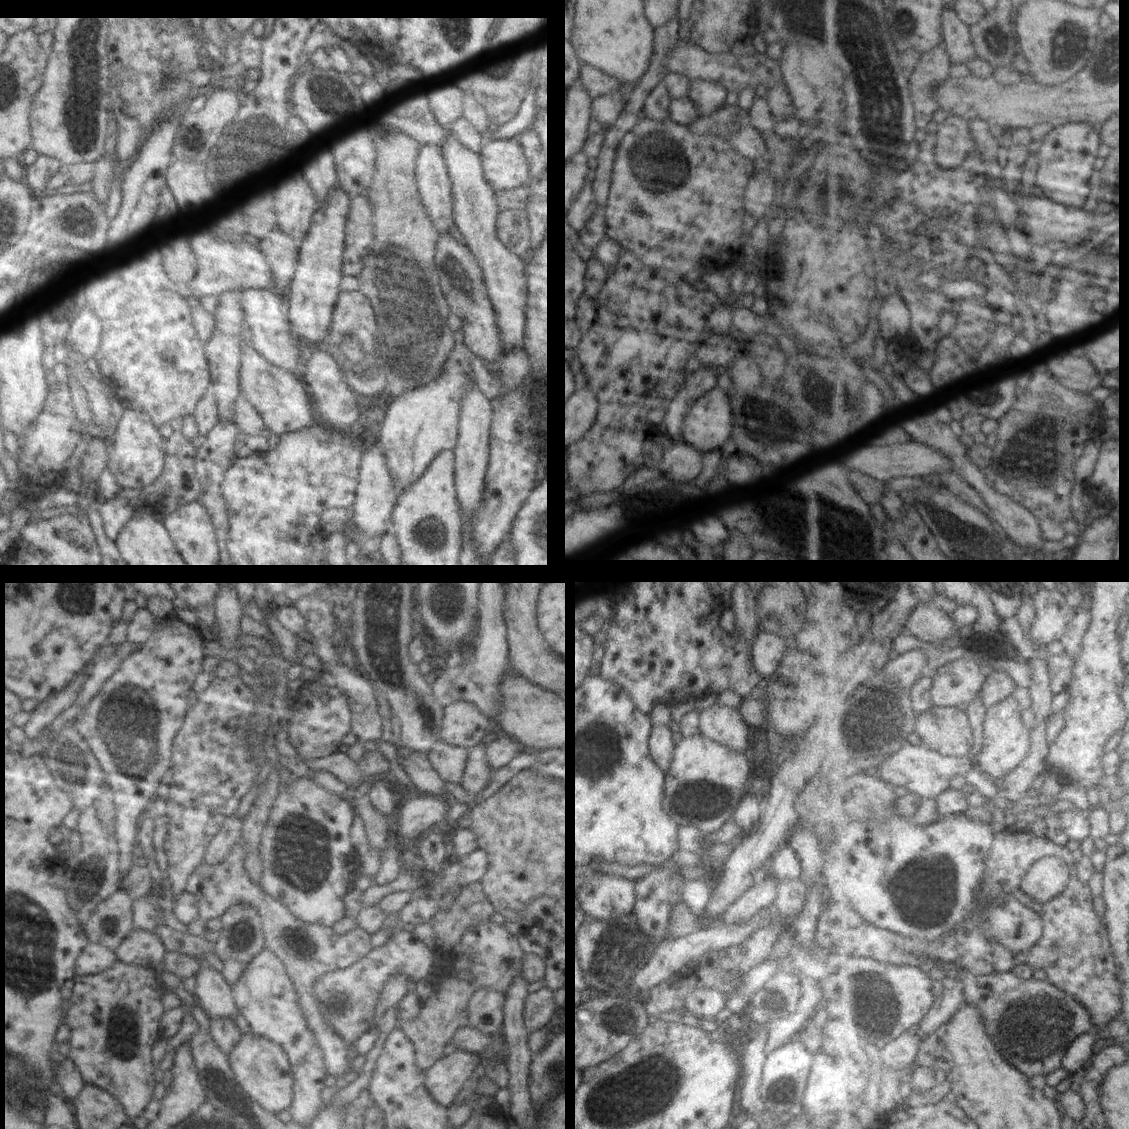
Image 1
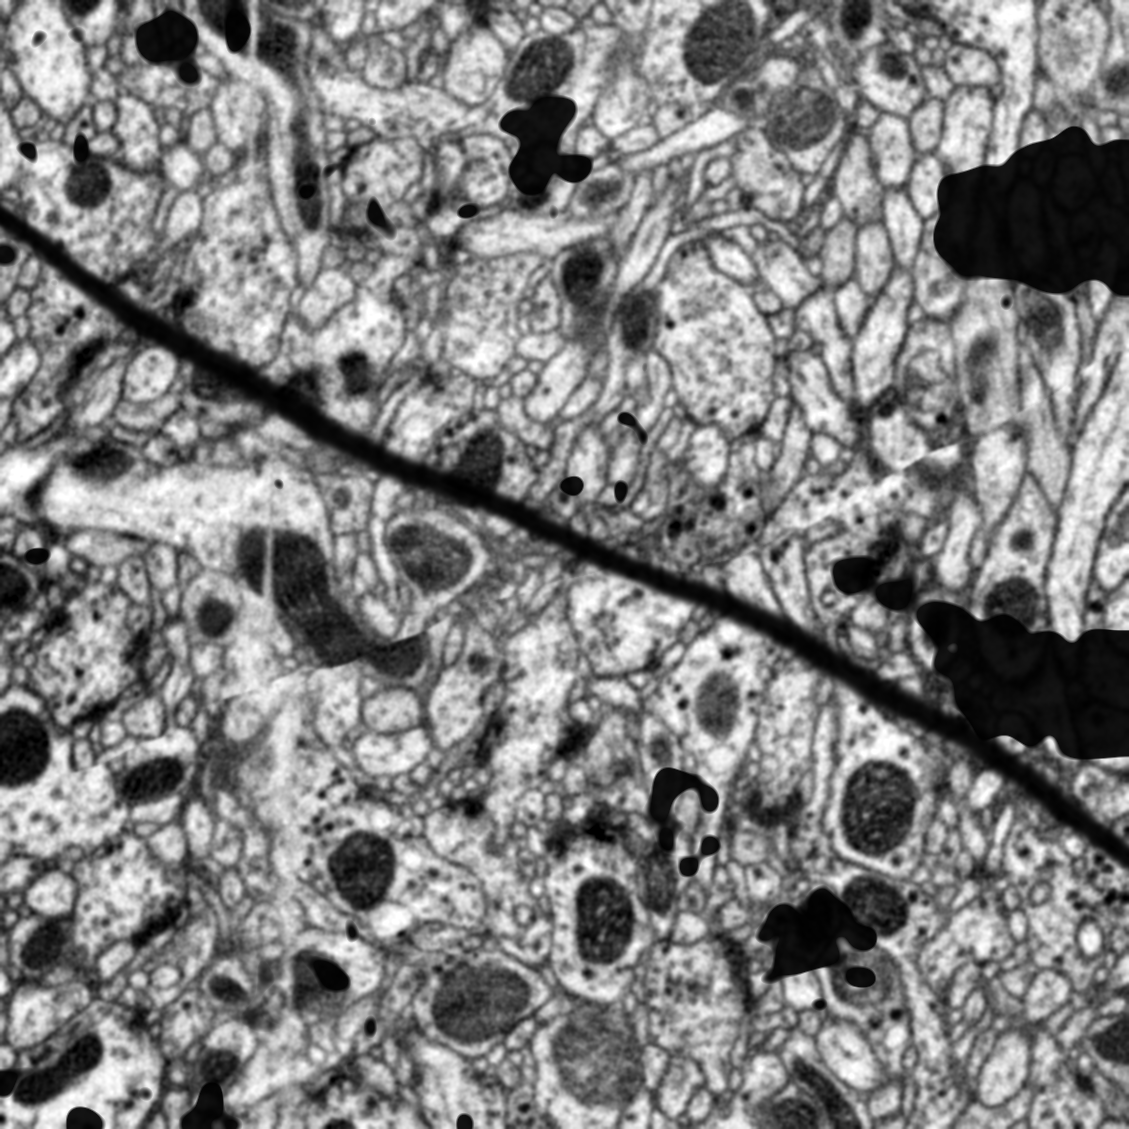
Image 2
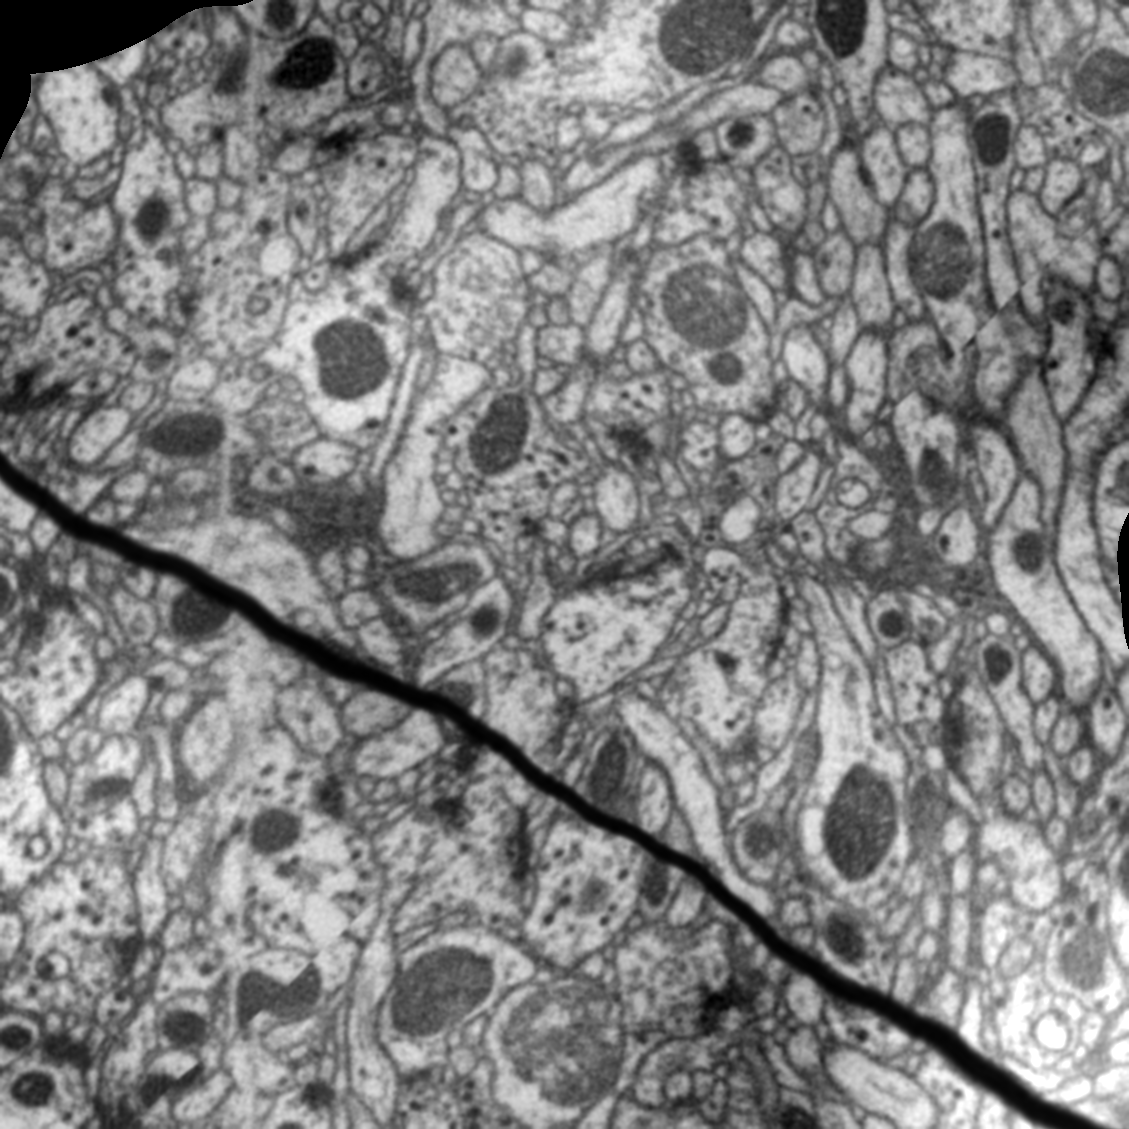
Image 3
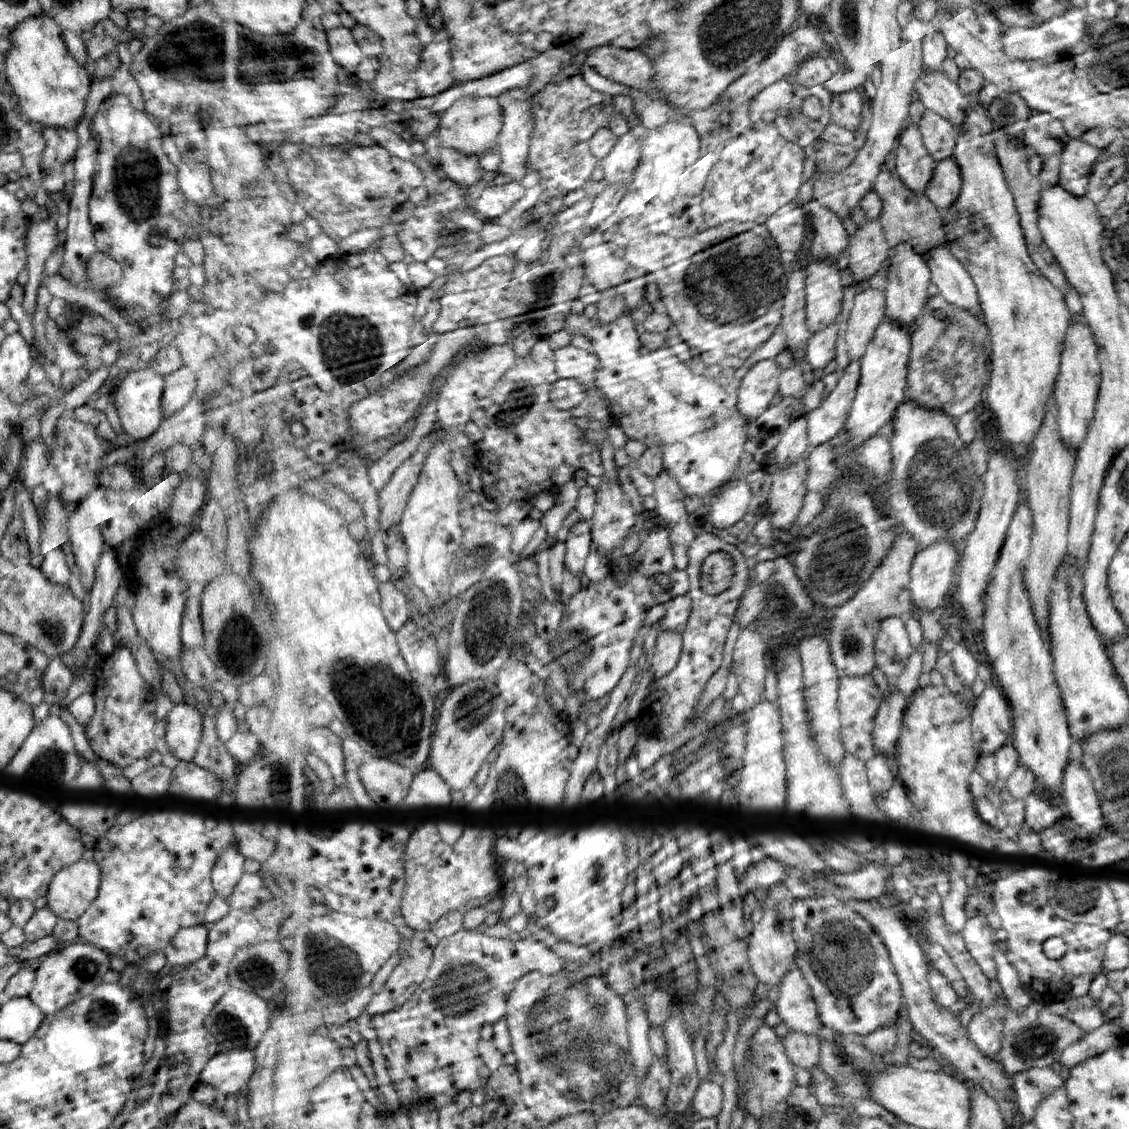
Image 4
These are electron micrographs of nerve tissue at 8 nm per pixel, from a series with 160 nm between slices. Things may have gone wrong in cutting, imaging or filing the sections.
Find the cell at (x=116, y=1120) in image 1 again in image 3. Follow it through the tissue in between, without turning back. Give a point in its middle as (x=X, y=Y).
(x=701, y=1055)

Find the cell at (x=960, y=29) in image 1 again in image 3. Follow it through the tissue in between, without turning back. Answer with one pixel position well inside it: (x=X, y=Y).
(x=366, y=73)

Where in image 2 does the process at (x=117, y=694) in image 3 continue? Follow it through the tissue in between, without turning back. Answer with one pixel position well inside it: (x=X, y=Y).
(x=146, y=719)

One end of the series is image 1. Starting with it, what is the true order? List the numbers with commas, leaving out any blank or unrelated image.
1, 2, 3, 4

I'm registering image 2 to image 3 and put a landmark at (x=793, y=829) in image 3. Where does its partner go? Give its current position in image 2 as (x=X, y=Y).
(x=802, y=824)

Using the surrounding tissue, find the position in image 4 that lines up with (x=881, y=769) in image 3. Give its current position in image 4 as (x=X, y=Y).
(x=845, y=807)

